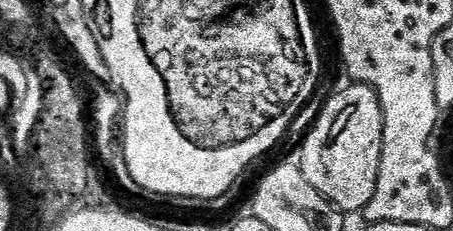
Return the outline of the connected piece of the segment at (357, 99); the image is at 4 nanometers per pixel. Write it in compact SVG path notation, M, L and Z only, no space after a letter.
M349 83L346 86L342 93L335 94L326 103L317 126L305 137L305 146L301 149L301 161L299 160L301 174L307 179L307 183L311 183L311 187L315 187L319 195L323 195L344 214L360 213L365 210L367 203L371 203L383 155L383 111L379 95L370 85Z

